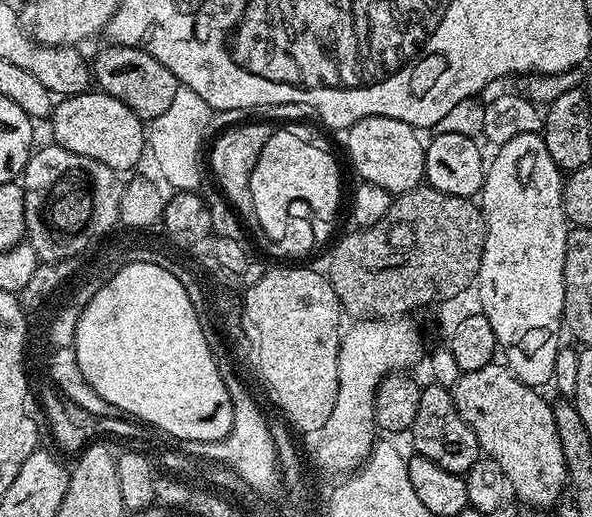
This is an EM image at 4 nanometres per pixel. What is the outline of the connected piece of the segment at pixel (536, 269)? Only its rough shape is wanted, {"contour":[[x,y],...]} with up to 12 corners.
{"contour":[[537,133],[485,166],[476,282],[505,364],[554,376],[564,173]]}

